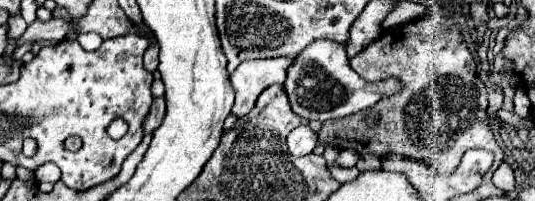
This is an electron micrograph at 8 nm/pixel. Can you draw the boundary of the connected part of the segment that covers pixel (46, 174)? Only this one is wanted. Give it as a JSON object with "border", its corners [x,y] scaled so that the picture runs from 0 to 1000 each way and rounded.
{"border":[[[88,811],[84,831],[77,821],[77,841],[65,851],[65,881],[69,881],[69,900],[92,900],[92,910],[107,910],[114,891],[110,841],[103,821],[95,821],[95,811]]]}

